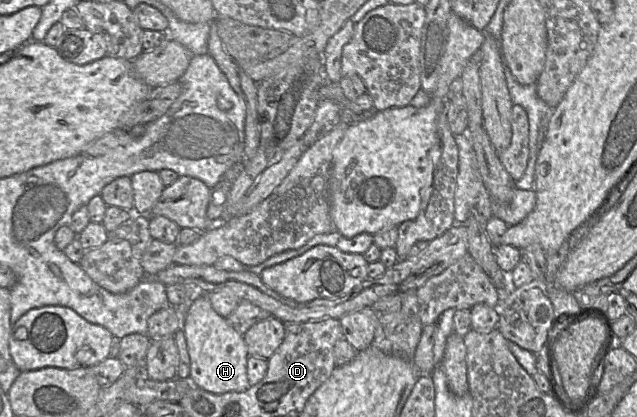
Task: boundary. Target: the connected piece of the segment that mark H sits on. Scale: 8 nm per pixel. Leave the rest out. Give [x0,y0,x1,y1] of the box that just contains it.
[181,292,250,394]

